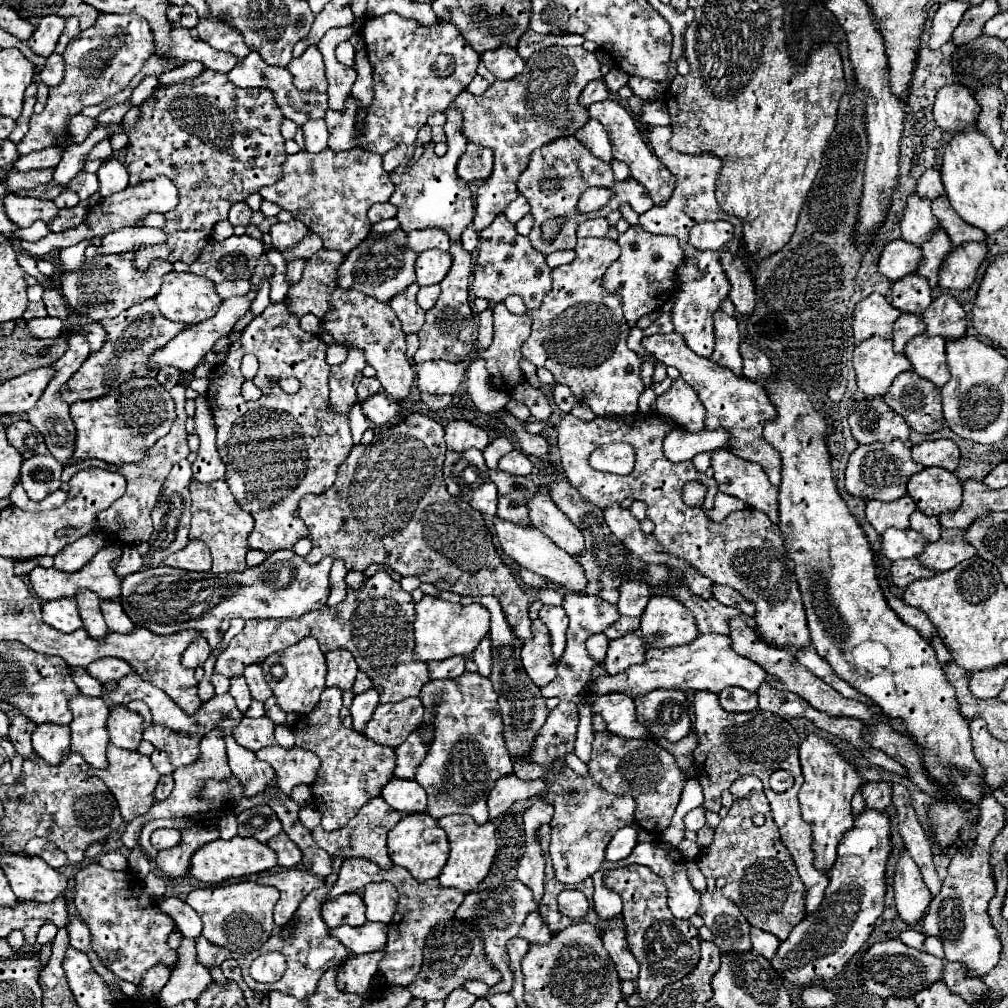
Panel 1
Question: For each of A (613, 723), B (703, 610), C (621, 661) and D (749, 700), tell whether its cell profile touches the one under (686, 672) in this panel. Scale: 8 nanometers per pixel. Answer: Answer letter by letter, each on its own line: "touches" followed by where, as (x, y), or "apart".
A: touches (614, 692)
B: touches (715, 632)
C: touches (630, 666)
D: touches (738, 686)

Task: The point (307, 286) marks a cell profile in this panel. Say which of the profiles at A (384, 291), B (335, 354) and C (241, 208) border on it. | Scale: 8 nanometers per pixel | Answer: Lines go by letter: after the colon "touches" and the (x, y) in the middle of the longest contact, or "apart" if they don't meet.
A: touches (337, 270)
B: apart
C: apart

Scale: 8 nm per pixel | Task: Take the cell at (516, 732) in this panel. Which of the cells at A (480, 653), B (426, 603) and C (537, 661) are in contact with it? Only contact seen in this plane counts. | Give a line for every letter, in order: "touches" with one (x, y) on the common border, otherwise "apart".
A: touches (491, 655)
B: touches (486, 610)
C: touches (525, 670)

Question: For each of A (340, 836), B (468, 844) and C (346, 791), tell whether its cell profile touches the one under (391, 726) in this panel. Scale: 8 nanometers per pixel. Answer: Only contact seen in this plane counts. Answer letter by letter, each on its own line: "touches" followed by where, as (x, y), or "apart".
A: apart
B: apart
C: touches (376, 741)

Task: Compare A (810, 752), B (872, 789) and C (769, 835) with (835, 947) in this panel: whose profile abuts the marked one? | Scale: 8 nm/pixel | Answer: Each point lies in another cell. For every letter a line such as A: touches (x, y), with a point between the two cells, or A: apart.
A: touches (840, 841)
B: touches (874, 809)
C: touches (791, 930)

